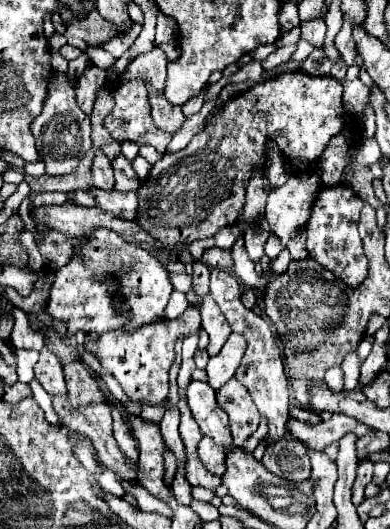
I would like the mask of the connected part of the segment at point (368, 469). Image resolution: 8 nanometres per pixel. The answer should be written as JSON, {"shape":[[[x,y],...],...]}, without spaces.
{"shape":[[[369,457],[359,459],[359,467],[357,467],[357,479],[353,483],[353,503],[361,505],[363,503],[363,489],[365,485],[371,481],[373,477],[373,461]]]}

